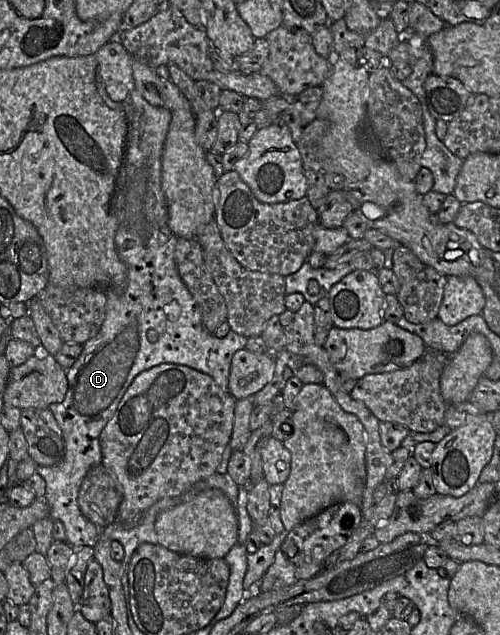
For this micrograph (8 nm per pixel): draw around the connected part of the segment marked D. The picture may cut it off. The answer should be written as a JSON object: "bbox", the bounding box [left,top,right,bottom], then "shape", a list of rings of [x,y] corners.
{"bbox":[37,89,248,549],"shape":[[[134,89],[132,92],[132,120],[129,124],[122,167],[116,179],[111,208],[117,218],[115,247],[120,260],[127,268],[127,283],[123,291],[106,290],[106,316],[98,334],[82,346],[82,352],[74,364],[66,369],[68,388],[62,402],[48,406],[63,435],[65,456],[55,466],[38,465],[37,472],[46,483],[45,498],[50,517],[60,520],[65,527],[66,542],[74,549],[94,547],[102,529],[84,517],[78,505],[78,493],[87,472],[101,464],[102,452],[99,437],[116,412],[126,390],[141,372],[163,363],[185,365],[211,376],[228,391],[233,355],[245,349],[248,338],[230,330],[224,338],[217,338],[203,325],[201,309],[179,276],[174,260],[178,236],[168,227],[168,205],[161,187],[161,159],[164,142],[171,122],[171,112],[149,104]]]}

